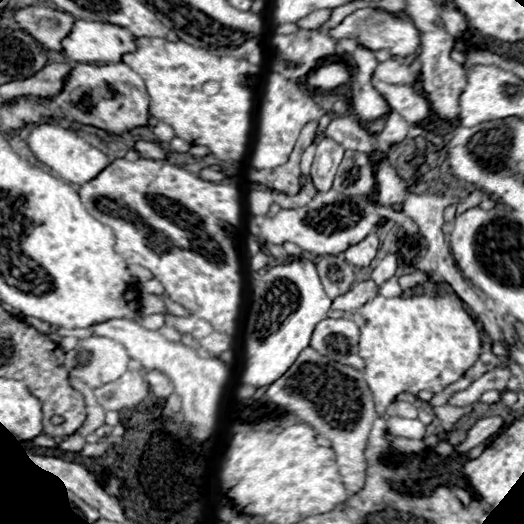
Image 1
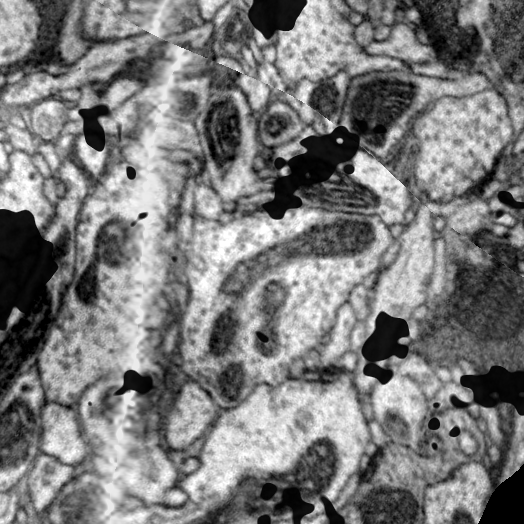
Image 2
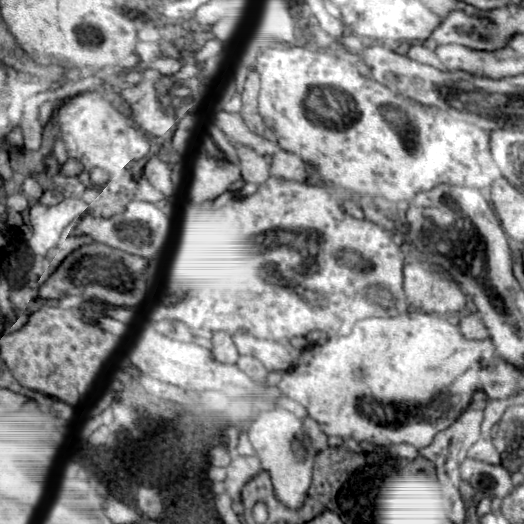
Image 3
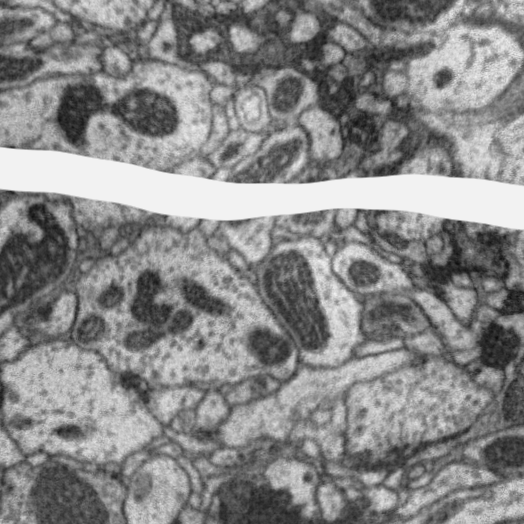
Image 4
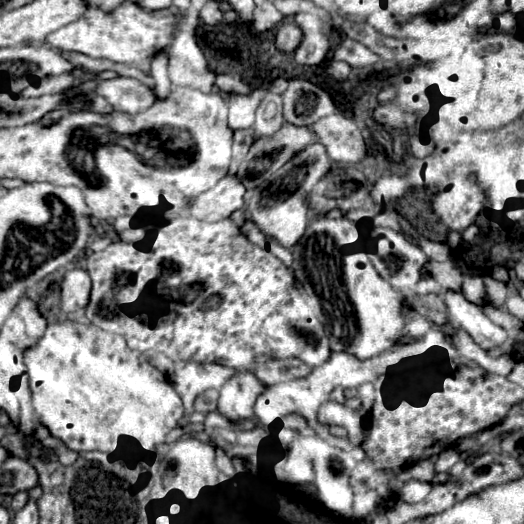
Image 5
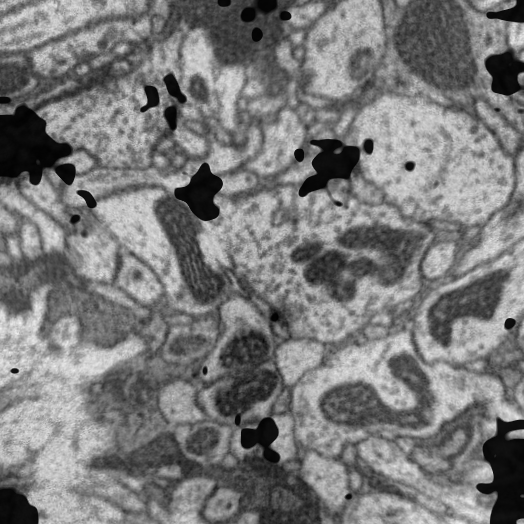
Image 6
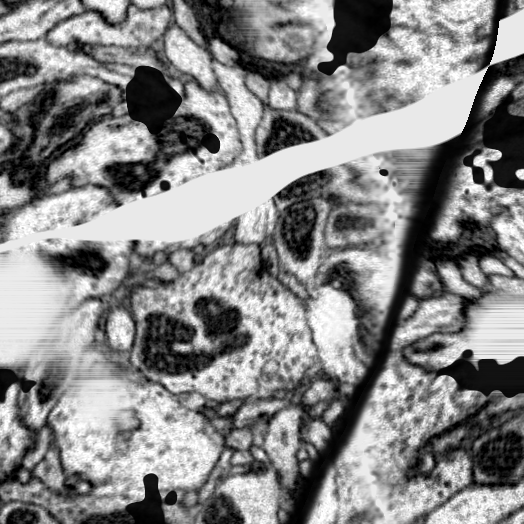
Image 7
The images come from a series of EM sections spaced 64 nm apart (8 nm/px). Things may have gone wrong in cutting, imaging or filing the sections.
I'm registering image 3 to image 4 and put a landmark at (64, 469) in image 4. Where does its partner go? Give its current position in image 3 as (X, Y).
(381, 456)

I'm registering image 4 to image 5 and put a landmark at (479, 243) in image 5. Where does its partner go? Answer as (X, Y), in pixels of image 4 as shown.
(445, 252)

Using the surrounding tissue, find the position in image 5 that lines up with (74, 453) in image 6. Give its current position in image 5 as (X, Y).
(427, 75)

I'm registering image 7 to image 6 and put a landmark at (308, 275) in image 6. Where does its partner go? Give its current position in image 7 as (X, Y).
(236, 321)

